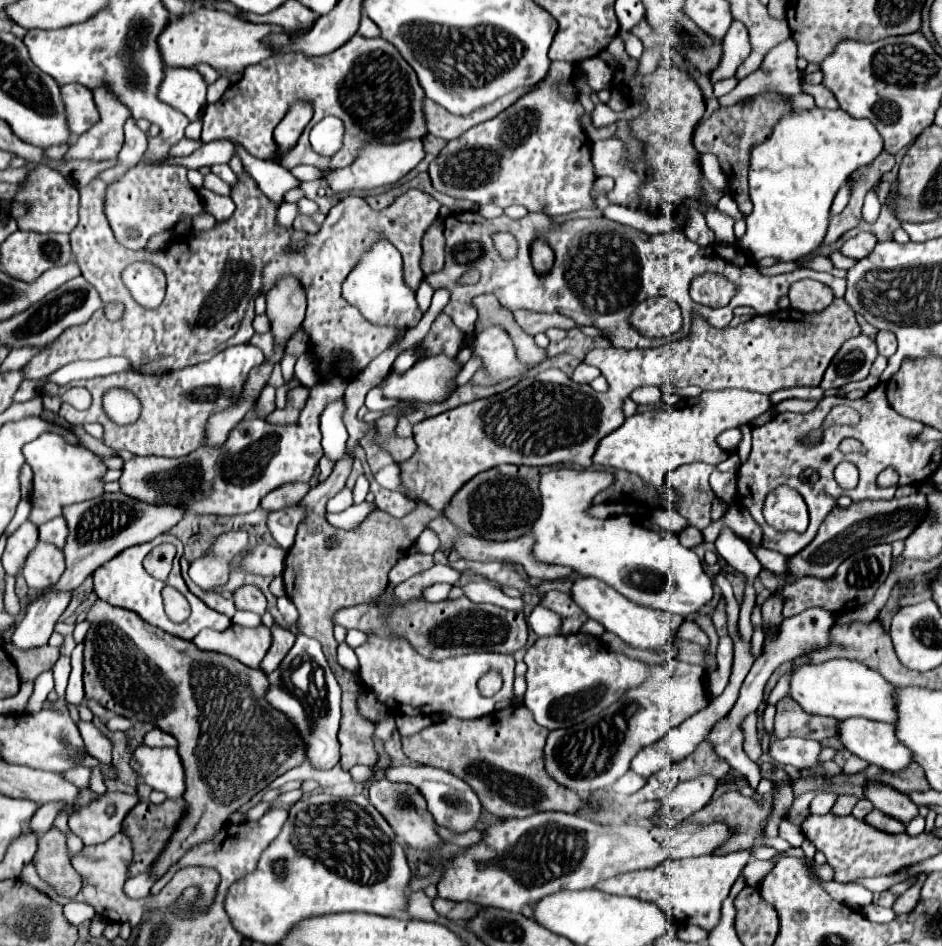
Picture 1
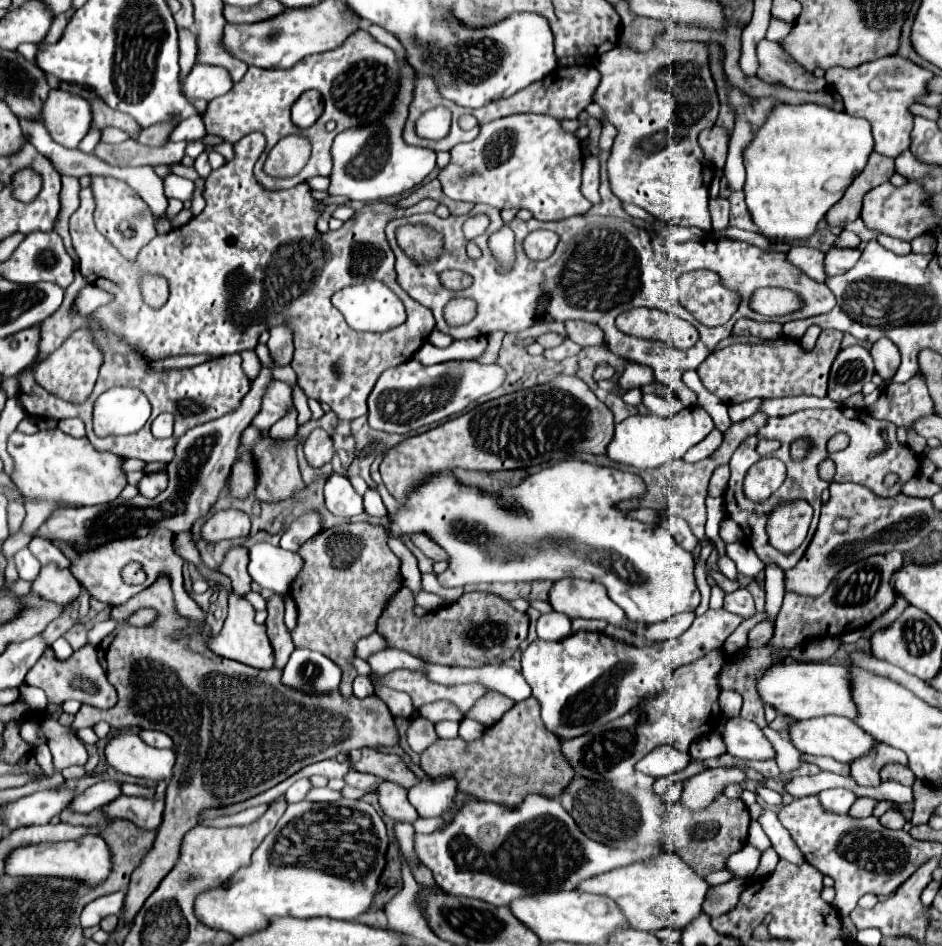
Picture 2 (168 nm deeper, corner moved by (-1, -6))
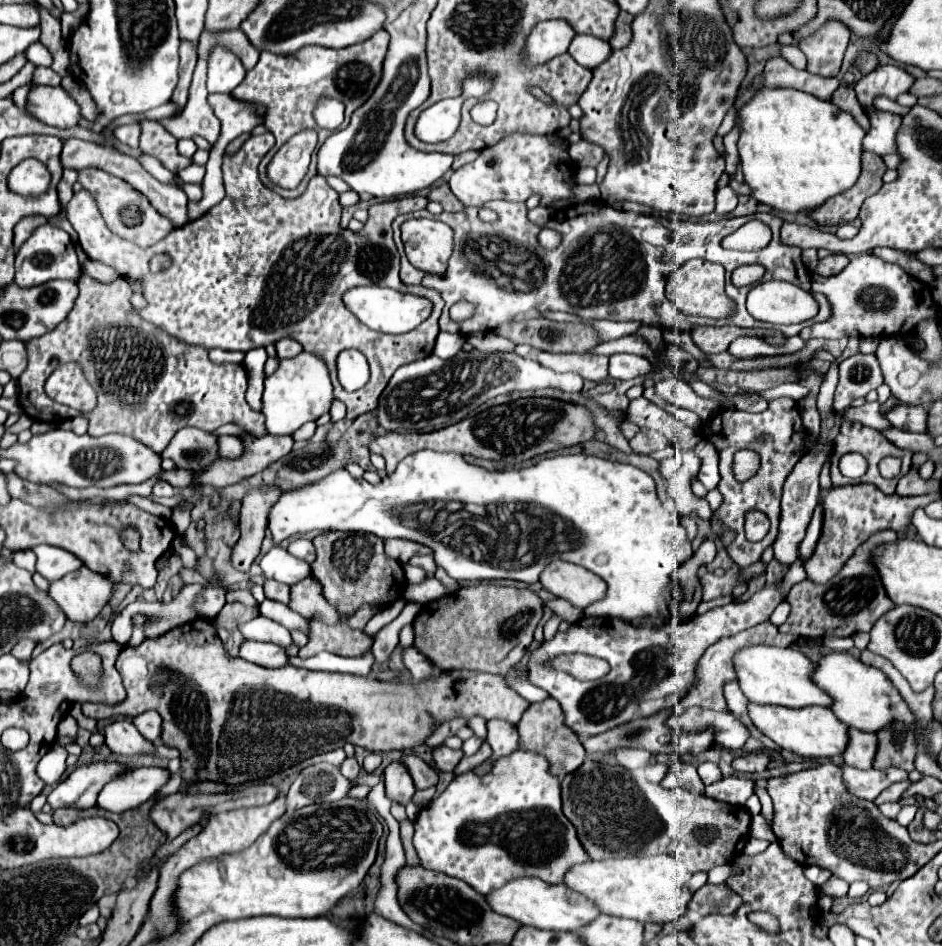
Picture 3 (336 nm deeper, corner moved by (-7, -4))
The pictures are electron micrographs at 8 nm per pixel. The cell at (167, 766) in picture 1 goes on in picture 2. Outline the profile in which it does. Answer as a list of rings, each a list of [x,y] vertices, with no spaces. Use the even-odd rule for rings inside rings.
[[[120,734],[106,746],[106,760],[118,772],[146,778],[152,782],[170,782],[176,764],[174,750],[146,746],[136,734]]]

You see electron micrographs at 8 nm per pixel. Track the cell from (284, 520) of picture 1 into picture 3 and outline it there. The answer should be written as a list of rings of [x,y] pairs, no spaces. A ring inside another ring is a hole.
[[[298,538],[298,540],[292,540],[290,546],[288,546],[288,552],[292,556],[298,556],[300,560],[308,560],[308,564],[314,562],[316,558],[316,552],[314,552],[314,544],[306,538]]]

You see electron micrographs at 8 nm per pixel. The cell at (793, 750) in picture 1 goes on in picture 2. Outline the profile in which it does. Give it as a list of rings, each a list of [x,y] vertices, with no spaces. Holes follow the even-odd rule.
[[[730,718],[724,730],[724,744],[728,754],[750,758],[750,760],[772,760],[776,758],[776,750],[764,736],[762,728],[754,722],[742,718]]]

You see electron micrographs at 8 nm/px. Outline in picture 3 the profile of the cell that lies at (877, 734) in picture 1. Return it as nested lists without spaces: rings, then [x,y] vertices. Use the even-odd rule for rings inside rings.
[[[748,704],[748,716],[752,724],[780,748],[790,750],[804,758],[832,758],[844,752],[848,744],[848,726],[842,724],[828,708],[810,706],[810,708],[786,708],[786,706],[762,706]]]

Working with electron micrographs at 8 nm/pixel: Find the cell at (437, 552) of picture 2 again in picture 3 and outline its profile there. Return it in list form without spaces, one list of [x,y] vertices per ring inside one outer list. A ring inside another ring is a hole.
[[[384,540],[384,554],[398,560],[400,564],[406,564],[412,556],[416,554],[432,554],[430,548],[418,544],[418,542],[408,542],[408,540]]]

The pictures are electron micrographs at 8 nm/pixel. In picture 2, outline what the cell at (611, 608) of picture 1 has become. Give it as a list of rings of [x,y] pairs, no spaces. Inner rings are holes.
[[[572,578],[558,580],[550,590],[550,604],[568,618],[606,620],[616,628],[628,628],[626,614],[606,596],[604,586],[598,582]]]

